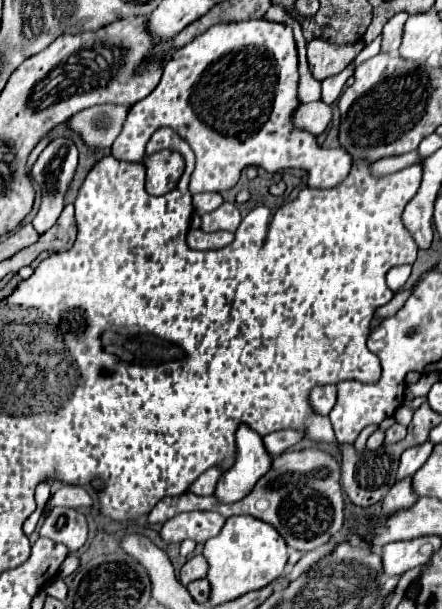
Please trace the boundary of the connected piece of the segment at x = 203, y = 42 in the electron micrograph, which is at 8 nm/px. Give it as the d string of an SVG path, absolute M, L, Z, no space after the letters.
M267 19L217 23L175 51L175 55L165 63L163 77L155 91L131 107L125 119L125 127L111 147L111 155L119 161L143 163L146 167L147 193L165 195L179 183L185 171L185 159L177 151L159 151L147 155L145 143L155 129L171 127L193 147L197 157L197 165L189 183L189 191L193 195L205 191L221 193L230 189L238 182L246 165L263 168L272 174L281 169L305 169L308 172L309 187L335 187L349 173L351 155L342 148L323 148L317 144L313 133L303 131L293 123L293 113L299 107L297 83L297 45L291 25L271 23Z

